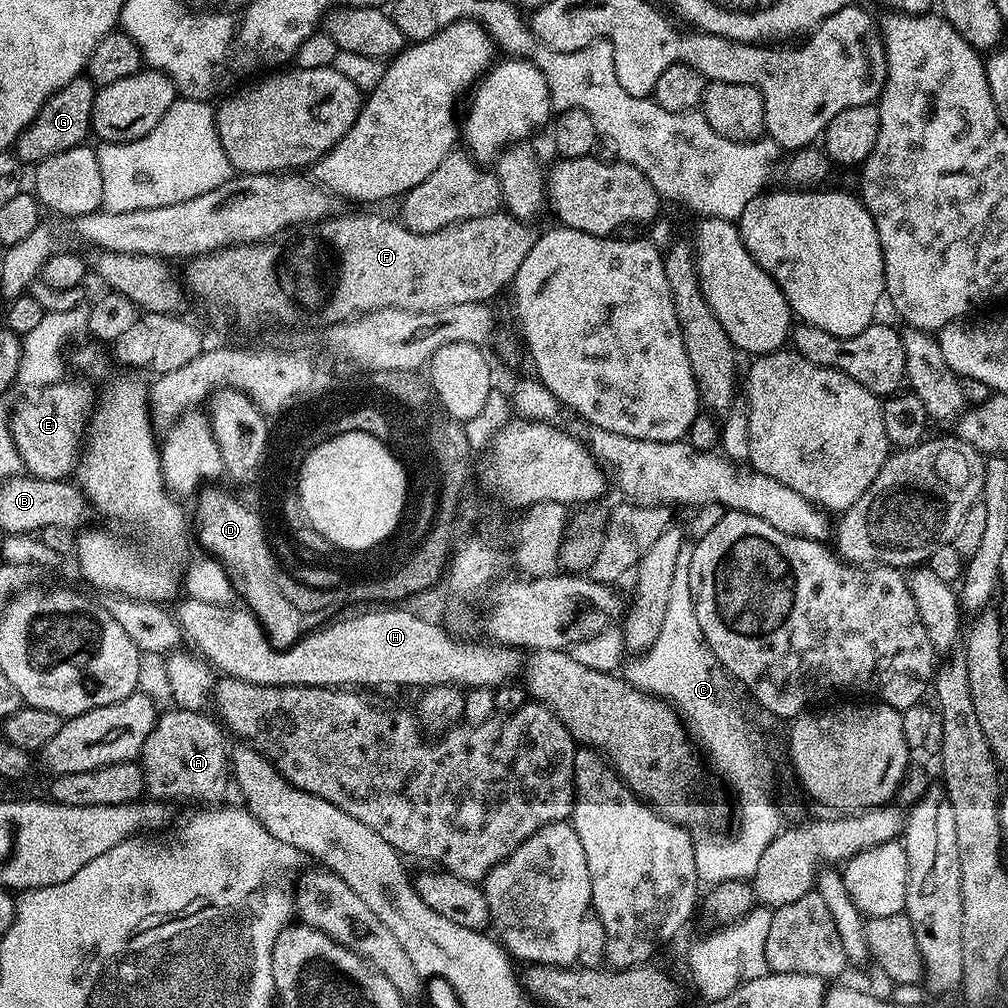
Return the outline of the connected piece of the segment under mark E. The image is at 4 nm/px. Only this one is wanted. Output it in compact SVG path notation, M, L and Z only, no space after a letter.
M61 382L39 389L33 400L24 400L10 412L8 428L18 446L18 454L24 463L23 471L43 480L68 480L80 463L82 441L98 399L88 384Z

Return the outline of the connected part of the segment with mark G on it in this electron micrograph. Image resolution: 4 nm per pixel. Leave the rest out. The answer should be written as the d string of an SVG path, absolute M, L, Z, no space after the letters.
M81 74L66 82L64 88L60 88L40 107L38 114L24 127L14 145L14 155L21 165L35 166L54 154L62 154L62 150L81 147L87 141L84 139L89 139L96 89L97 85L87 75Z

